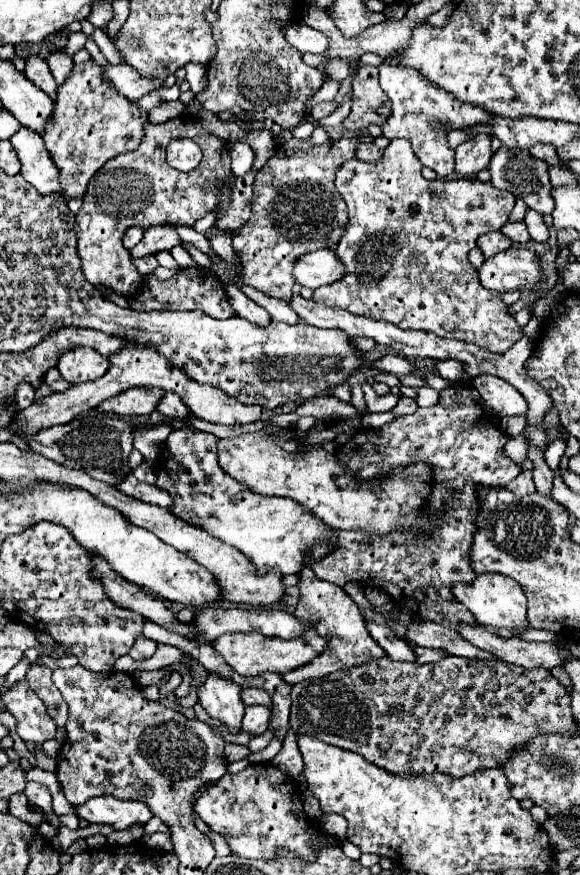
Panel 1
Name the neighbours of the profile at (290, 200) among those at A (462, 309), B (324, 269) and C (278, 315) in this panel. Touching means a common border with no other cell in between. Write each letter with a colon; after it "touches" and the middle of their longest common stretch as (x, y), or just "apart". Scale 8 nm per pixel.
A: touches (342, 196)
B: touches (306, 254)
C: touches (264, 294)

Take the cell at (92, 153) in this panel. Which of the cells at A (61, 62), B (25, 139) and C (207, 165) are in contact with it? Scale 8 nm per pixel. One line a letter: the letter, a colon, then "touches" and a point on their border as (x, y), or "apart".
A: touches (67, 76)
B: touches (52, 161)
C: touches (114, 157)

